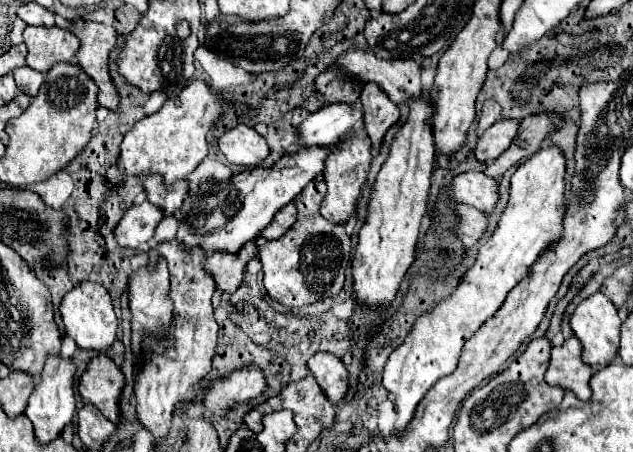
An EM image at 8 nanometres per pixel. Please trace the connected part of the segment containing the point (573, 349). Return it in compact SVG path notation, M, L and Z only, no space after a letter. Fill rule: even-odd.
M577 337L567 339L563 345L551 349L551 363L547 369L547 383L559 385L563 389L573 391L581 401L587 401L591 397L589 379L593 375L591 367L583 363L581 359L583 347Z

